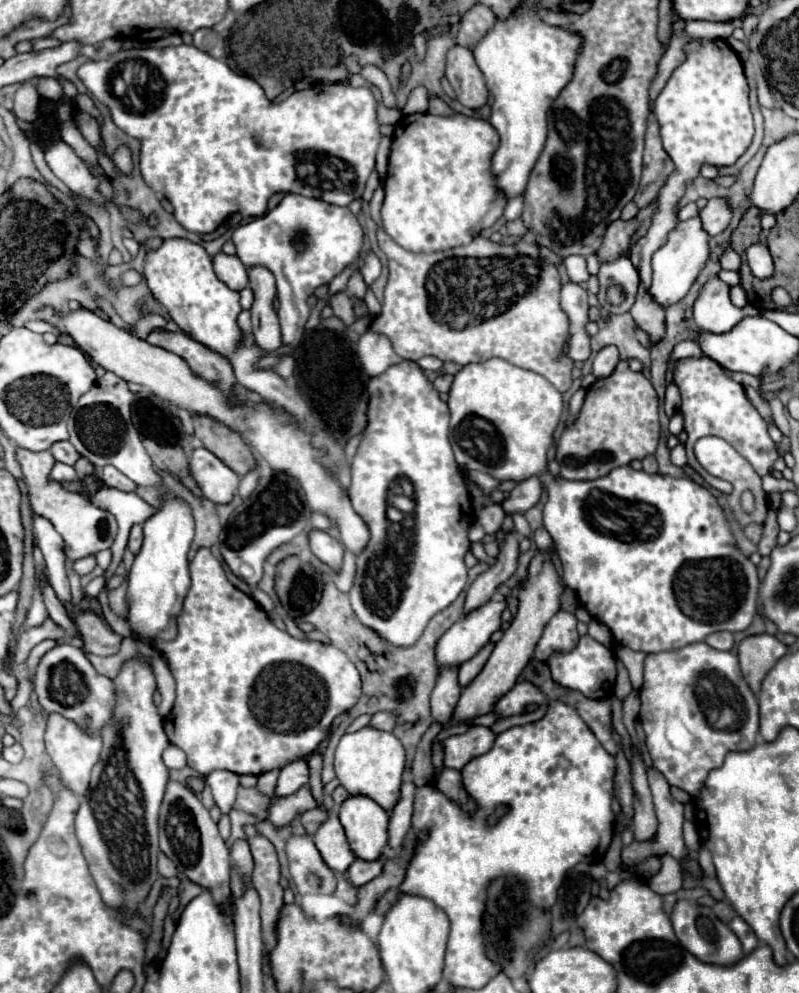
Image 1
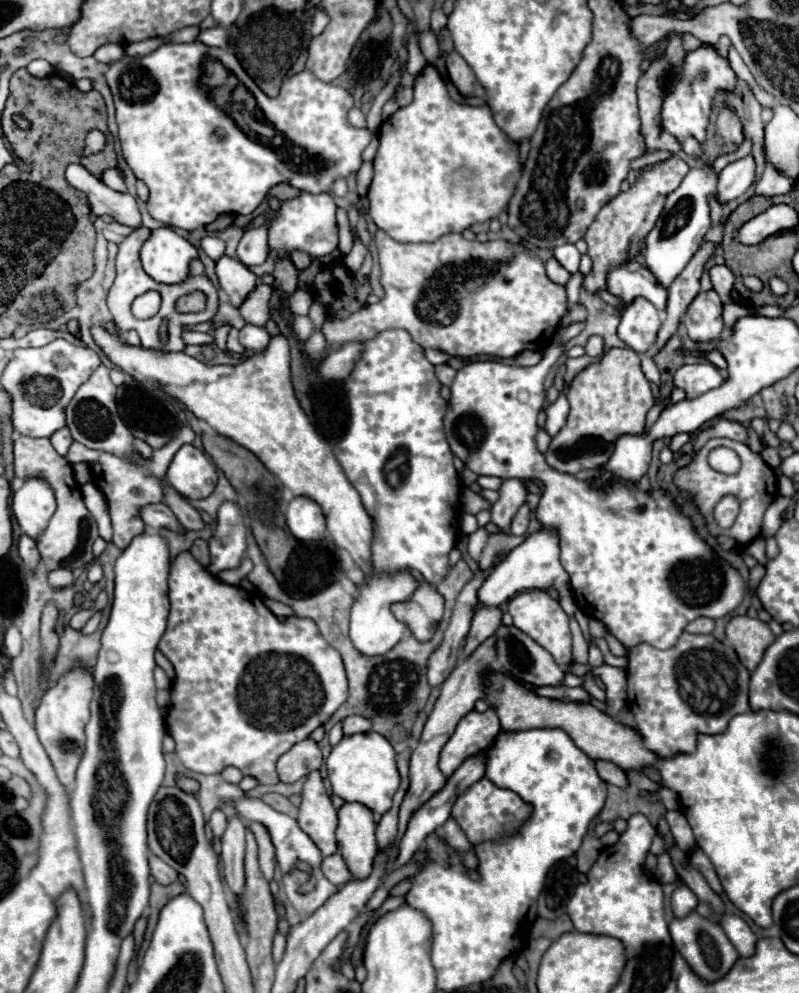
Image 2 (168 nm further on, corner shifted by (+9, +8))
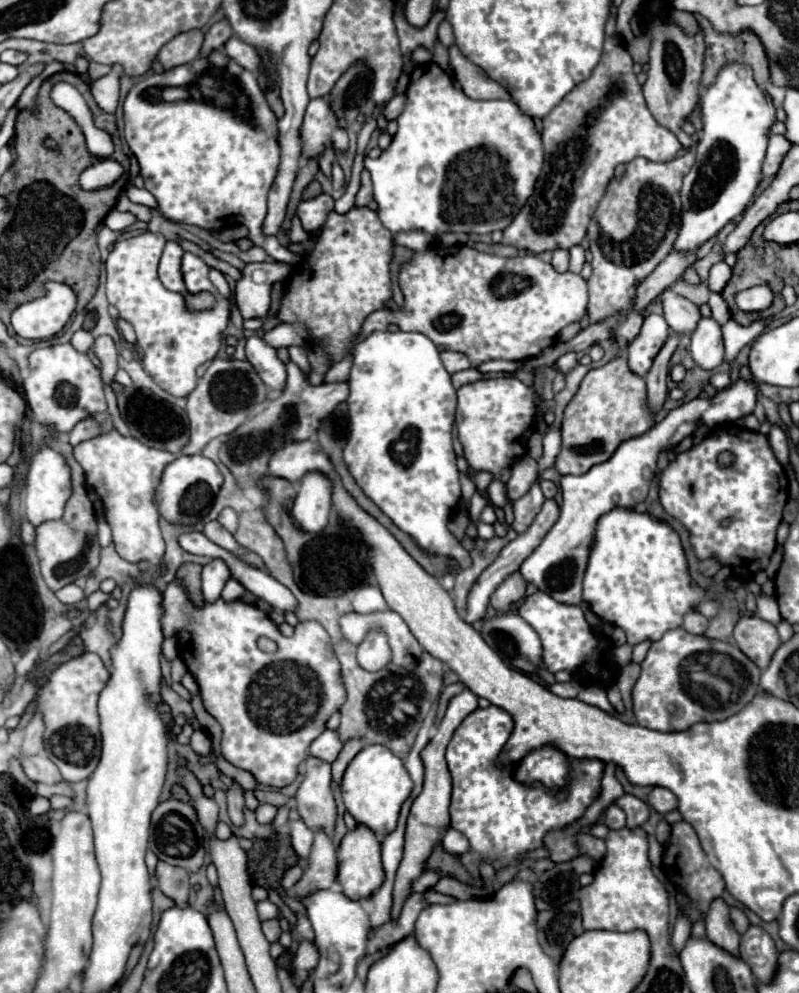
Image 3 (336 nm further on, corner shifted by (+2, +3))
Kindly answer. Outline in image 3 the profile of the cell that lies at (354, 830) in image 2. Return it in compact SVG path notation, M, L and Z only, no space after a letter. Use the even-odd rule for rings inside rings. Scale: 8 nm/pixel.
M360 825L354 831L348 831L338 847L338 883L342 887L342 893L348 899L366 899L370 897L382 883L384 883L384 869L380 861L380 843L376 835Z

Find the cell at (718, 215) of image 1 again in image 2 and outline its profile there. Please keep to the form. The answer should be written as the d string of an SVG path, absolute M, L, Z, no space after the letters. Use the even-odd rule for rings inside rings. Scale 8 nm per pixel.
M745 156L737 162L727 164L717 178L717 200L719 204L727 204L729 200L739 198L755 180L755 160L753 156Z

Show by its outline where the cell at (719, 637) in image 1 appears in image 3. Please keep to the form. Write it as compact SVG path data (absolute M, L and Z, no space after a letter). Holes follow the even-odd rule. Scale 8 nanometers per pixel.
M692 611L692 613L686 613L686 615L684 615L684 623L682 623L682 627L684 627L688 633L702 635L702 633L706 631L706 627L708 627L708 619L706 619L702 613Z

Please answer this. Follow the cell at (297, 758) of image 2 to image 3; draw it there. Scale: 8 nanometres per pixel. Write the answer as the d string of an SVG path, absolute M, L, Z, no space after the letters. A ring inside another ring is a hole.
M326 729L318 739L312 741L312 745L310 745L310 755L312 755L312 757L320 757L320 759L332 763L332 761L338 757L338 753L340 753L342 747L344 747L344 743L340 741L338 731Z

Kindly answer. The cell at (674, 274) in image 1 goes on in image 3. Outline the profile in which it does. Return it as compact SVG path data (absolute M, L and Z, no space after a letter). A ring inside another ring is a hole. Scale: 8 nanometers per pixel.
M748 63L724 65L714 83L700 95L702 137L696 147L696 161L684 177L682 229L674 243L676 251L692 251L714 237L726 223L746 211L756 187L762 183L762 163L766 157L770 127L776 121L772 97L764 93Z

